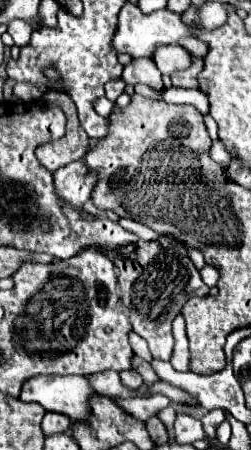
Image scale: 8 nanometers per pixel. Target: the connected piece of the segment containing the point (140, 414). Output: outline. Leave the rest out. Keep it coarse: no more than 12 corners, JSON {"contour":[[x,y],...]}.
{"contour":[[163,394],[151,398],[113,396],[133,418],[147,420],[169,406]]}

